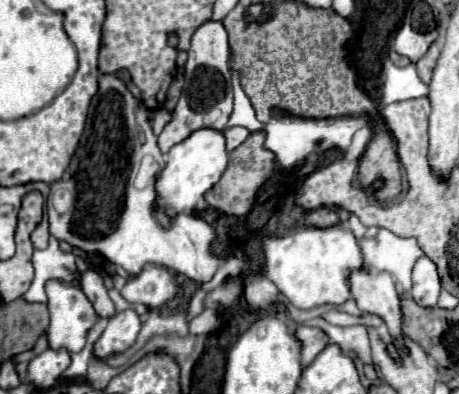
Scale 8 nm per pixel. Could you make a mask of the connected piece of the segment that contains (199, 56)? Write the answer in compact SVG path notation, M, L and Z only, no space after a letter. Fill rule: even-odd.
M219 21L203 23L191 37L189 59L185 65L185 85L179 97L179 103L173 111L173 119L165 125L159 135L159 149L167 153L173 145L183 141L193 129L209 125L215 129L225 129L227 119L233 109L233 91L231 91L231 71L227 65L229 59L229 41L227 31Z

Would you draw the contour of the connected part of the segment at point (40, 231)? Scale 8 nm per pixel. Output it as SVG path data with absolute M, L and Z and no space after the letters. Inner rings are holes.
M43 216L35 231L37 231L37 249L45 249L49 243L49 223L47 216Z

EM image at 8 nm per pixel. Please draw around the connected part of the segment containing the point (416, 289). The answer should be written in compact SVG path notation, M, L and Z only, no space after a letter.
M419 257L413 267L413 289L411 297L421 307L435 307L441 291L441 281L437 275L437 267L429 257Z

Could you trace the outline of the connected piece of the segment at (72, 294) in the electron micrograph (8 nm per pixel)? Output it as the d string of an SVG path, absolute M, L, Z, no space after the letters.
M49 279L45 289L47 289L47 297L49 297L47 303L49 303L49 315L51 315L51 323L49 323L49 331L47 331L49 347L51 349L65 349L69 353L79 353L85 347L89 329L99 319L91 301L85 297L85 293L81 293L79 287L65 283L65 281L59 281L59 279Z

